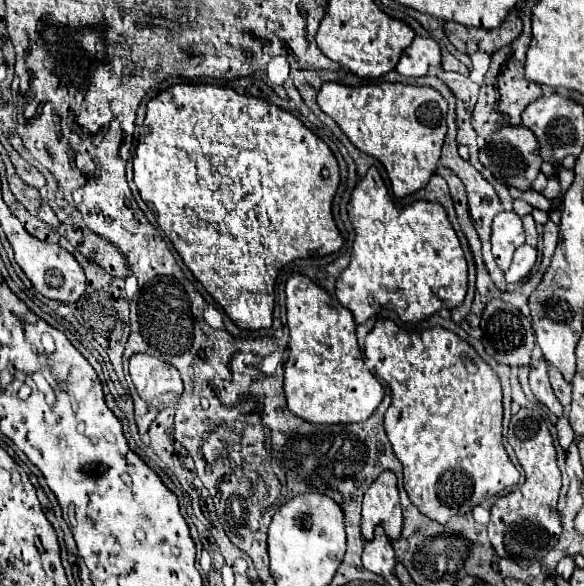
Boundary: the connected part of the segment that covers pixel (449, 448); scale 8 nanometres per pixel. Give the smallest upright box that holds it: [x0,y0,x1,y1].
[359,319,519,525]

